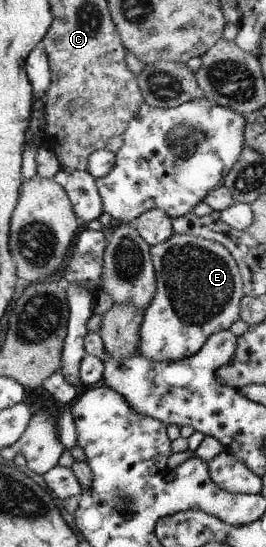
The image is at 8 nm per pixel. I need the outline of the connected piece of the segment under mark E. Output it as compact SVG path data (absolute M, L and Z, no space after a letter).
M173 234L166 242L150 247L156 274L156 294L144 311L138 355L154 362L176 362L196 355L217 332L228 330L240 318L241 300L245 296L240 266L225 245L192 234Z

